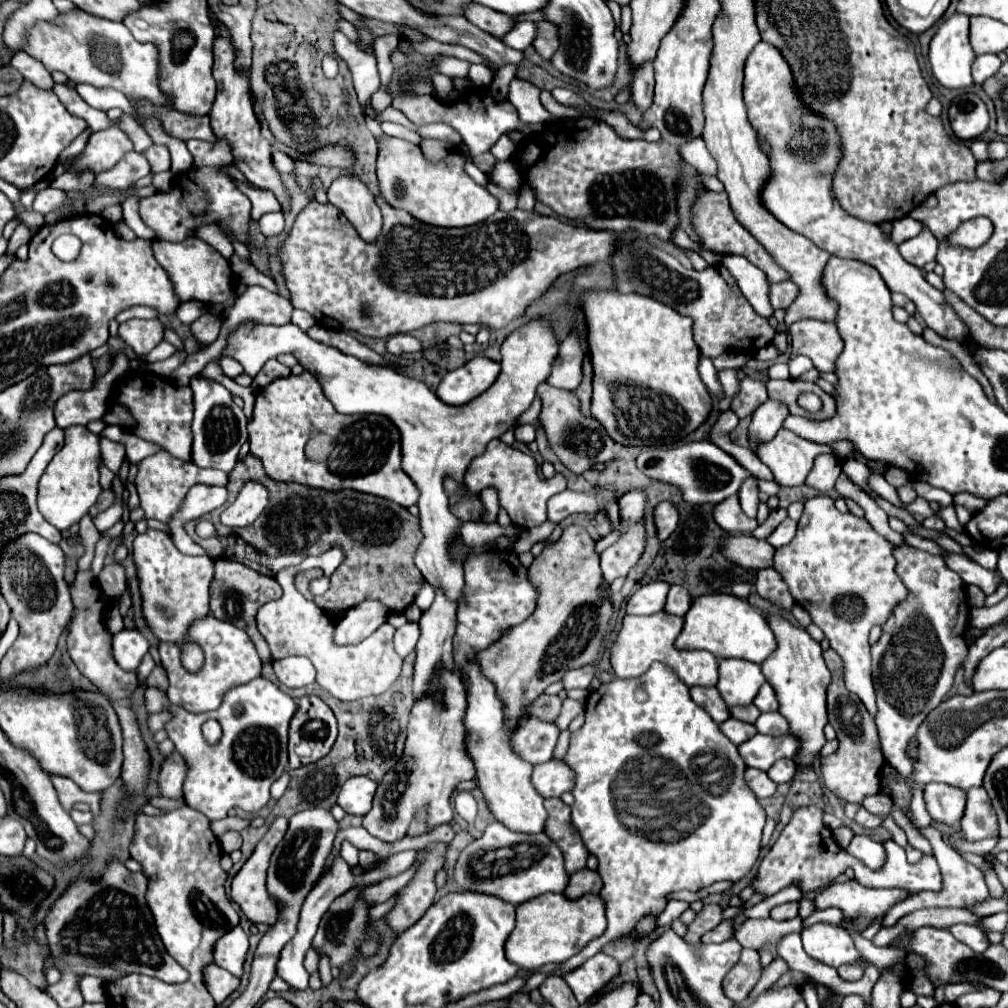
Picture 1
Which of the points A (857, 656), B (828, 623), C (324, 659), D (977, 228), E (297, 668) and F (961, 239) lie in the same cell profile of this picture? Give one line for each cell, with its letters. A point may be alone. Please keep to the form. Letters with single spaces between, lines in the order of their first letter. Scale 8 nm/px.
A B
C
D F
E

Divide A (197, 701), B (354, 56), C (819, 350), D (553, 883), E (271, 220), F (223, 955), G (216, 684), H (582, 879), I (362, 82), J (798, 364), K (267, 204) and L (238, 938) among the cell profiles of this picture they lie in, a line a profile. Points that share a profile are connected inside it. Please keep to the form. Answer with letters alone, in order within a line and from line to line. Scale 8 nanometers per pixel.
A G
B I
C
D
E
F L
H
J
K

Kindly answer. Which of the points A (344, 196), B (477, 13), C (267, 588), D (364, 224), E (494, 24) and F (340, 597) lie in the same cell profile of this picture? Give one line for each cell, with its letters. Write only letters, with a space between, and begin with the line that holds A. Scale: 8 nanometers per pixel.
A D
B E
C
F

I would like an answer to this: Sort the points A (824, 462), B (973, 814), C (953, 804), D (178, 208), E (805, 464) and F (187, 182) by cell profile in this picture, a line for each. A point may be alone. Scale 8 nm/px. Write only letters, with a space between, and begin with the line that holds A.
A
B
C
D F
E

